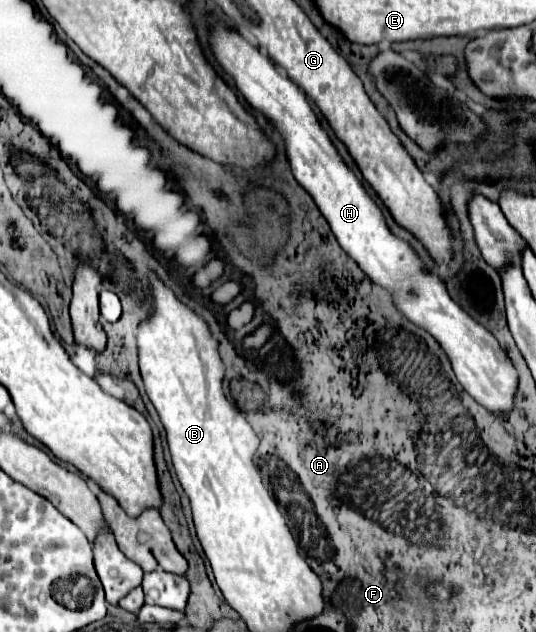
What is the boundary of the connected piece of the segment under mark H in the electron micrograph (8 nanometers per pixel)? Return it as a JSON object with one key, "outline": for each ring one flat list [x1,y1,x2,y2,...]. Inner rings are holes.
{"outline":[[213,19,211,47,223,69,233,75,235,85,247,103,259,109,283,133,293,175,329,221,339,245,359,263,373,283,393,293,397,307,407,315,407,319,429,331,441,343,451,359,457,381,479,405,501,415,513,409,519,377,511,359,499,347,497,339,447,295,445,285,431,273,423,271,415,251,389,231,381,209,365,193,361,181,343,163,327,133,319,125,305,93,289,77,281,77,265,53,217,19]]}

